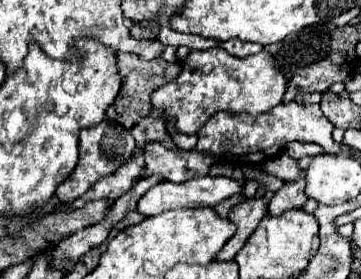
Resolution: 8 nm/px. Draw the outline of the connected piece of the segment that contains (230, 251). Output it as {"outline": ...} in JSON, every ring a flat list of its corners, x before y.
{"outline":[[246,198,244,204,236,204,228,218,238,226,236,234,226,242,226,246,218,252,216,260,234,260,236,252,246,244,248,236,254,232,258,222,266,216,268,202,264,198]]}

